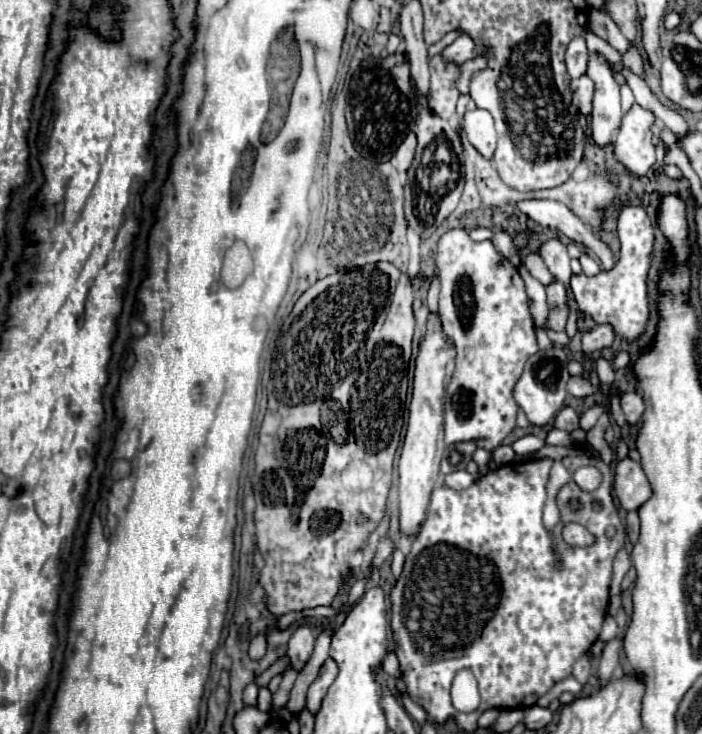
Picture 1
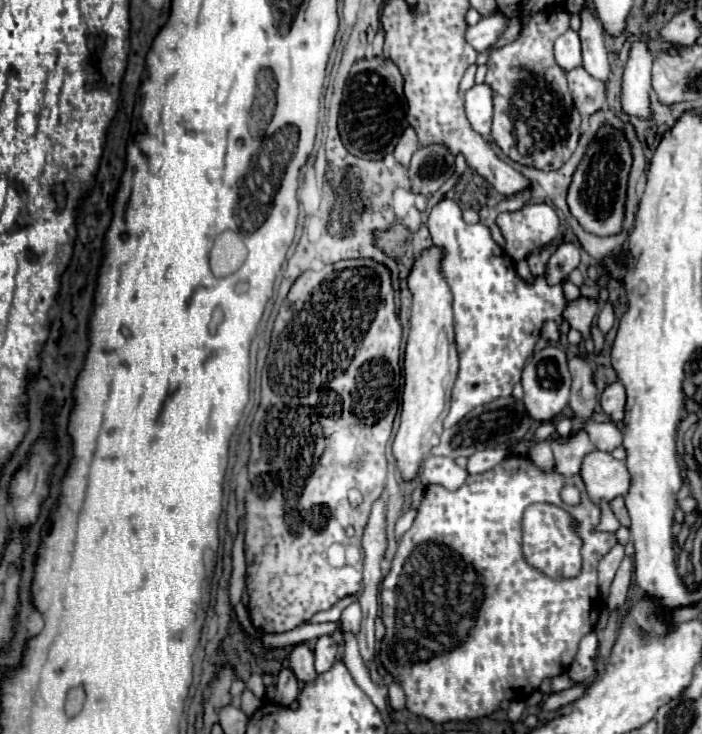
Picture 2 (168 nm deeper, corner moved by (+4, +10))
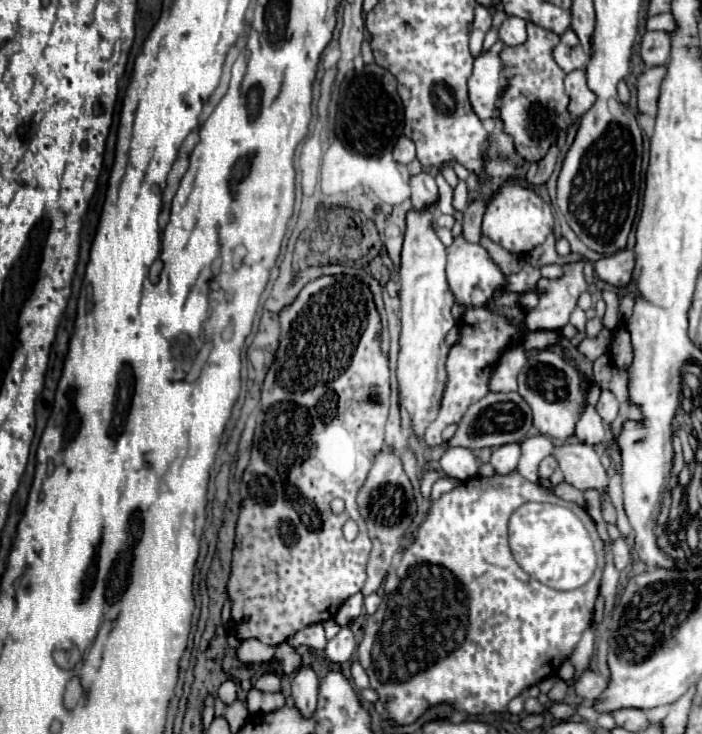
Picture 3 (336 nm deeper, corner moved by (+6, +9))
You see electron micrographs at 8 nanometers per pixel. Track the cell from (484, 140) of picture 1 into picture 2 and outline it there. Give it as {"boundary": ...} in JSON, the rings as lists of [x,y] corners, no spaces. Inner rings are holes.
{"boundary":[[[485,84],[473,86],[465,94],[465,114],[467,114],[471,128],[483,138],[487,138],[491,132],[493,104],[491,104],[491,92],[489,88],[485,88]]]}

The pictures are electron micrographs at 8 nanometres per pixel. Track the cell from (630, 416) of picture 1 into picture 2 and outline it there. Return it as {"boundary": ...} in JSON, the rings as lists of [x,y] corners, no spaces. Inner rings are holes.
{"boundary":[[[613,382],[601,394],[601,408],[603,408],[605,414],[611,416],[613,422],[621,422],[623,420],[625,404],[627,404],[627,394],[625,394],[625,386],[621,382]]]}

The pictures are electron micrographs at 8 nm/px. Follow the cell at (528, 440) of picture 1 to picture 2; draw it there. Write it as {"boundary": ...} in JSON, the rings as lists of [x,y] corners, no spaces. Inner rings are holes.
{"boundary":[[[547,440],[543,442],[535,442],[529,446],[527,450],[527,456],[539,466],[539,468],[553,468],[553,452],[551,452],[551,446]]]}

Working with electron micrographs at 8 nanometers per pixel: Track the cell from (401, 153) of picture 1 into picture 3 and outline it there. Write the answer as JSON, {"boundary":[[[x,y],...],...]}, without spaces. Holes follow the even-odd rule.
{"boundary":[[[399,137],[397,143],[395,143],[395,149],[393,149],[393,159],[397,163],[411,163],[415,159],[415,145],[409,137]]]}

